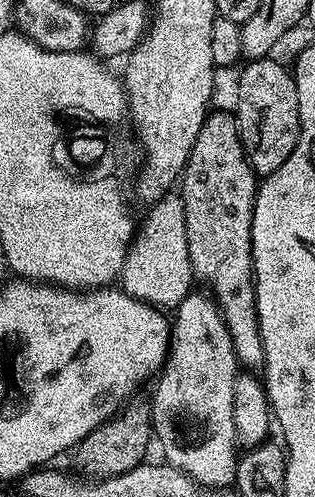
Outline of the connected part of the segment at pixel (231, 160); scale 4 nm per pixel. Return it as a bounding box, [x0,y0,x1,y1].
[181,111,263,365]

